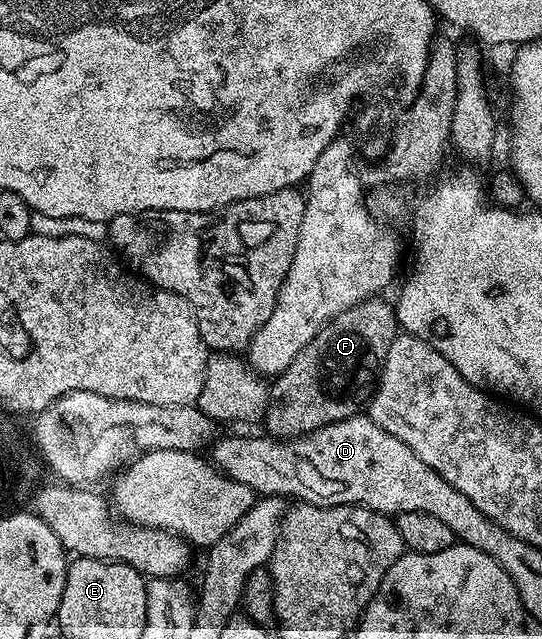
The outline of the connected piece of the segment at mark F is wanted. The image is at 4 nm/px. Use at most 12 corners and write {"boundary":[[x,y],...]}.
{"boundary":[[376,295],[274,378],[261,421],[304,437],[370,402],[397,335]]}

